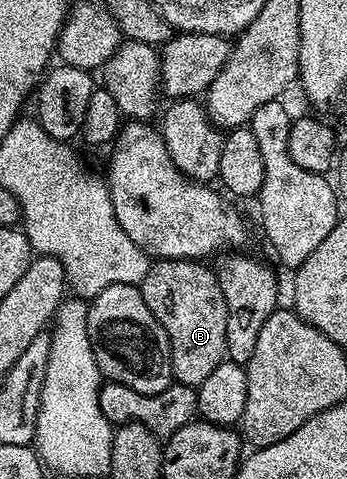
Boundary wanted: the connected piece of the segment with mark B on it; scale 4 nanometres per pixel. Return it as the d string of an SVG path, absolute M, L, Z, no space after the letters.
M159 258L151 261L140 285L144 304L160 320L170 341L174 382L197 388L221 362L227 361L228 308L220 292L217 273L201 261Z

